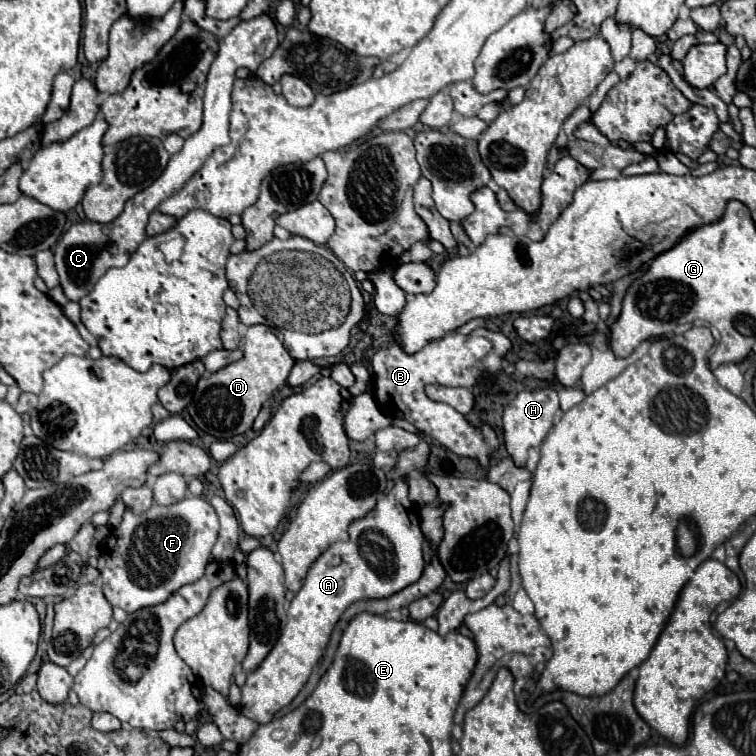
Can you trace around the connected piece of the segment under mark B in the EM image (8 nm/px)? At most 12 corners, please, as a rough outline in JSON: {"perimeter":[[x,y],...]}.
{"perimeter":[[447,333],[413,355],[387,343],[371,359],[375,401],[487,467],[487,425],[429,399],[425,385],[473,387],[499,373],[511,341]]}

